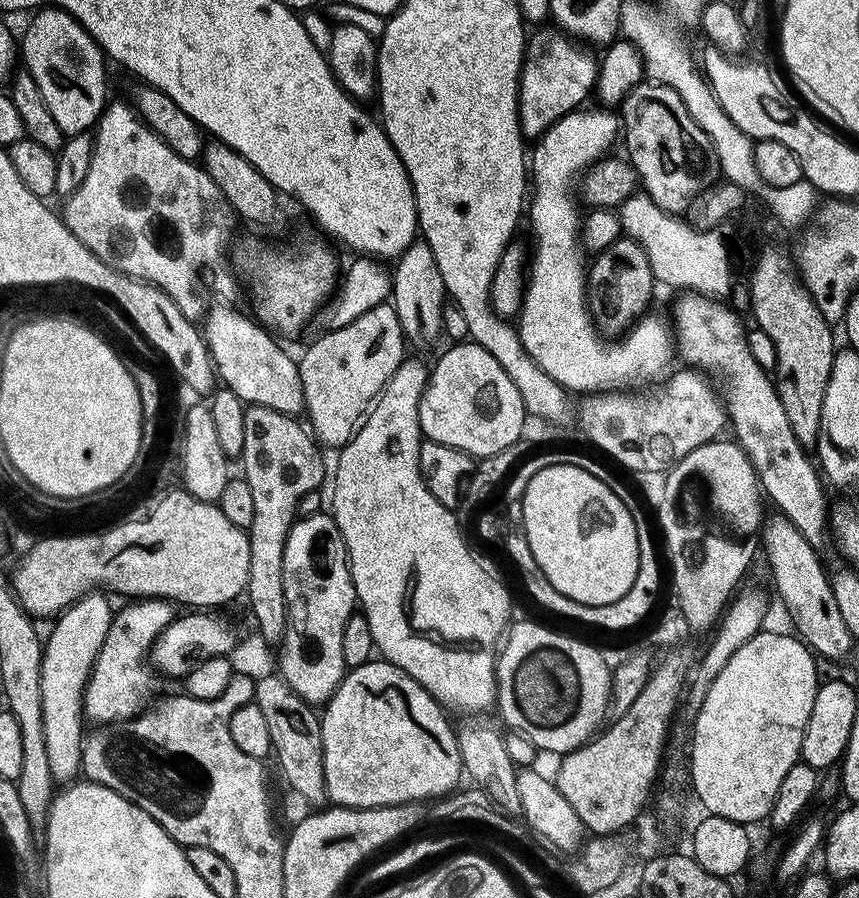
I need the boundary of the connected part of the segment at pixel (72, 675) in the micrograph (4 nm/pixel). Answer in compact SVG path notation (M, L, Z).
M103 591L89 592L55 617L56 625L46 636L41 658L42 730L53 781L72 782L81 775L80 749L86 739L84 688L92 677L92 667L106 642L114 607Z

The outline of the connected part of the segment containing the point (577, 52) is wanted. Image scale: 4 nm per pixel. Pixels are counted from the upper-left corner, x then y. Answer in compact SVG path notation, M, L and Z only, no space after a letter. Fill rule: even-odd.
M540 26L527 37L524 65L520 71L520 130L528 138L544 135L554 122L577 111L596 87L598 60L583 43L577 42L559 27Z

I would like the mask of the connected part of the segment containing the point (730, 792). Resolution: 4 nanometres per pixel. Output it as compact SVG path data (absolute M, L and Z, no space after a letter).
M767 630L757 631L746 643L737 650L729 662L722 668L718 678L706 690L706 702L702 702L702 710L696 719L696 725L692 727L692 750L690 753L690 767L692 769L692 792L698 799L704 803L704 812L713 816L733 820L743 826L751 826L755 820L764 820L769 815L772 804L775 802L775 796L778 794L782 778L786 777L790 768L800 760L800 747L802 738L806 730L806 722L810 718L810 706L814 706L816 689L818 687L818 660L810 651L807 644L795 635L783 636L780 632L766 632Z

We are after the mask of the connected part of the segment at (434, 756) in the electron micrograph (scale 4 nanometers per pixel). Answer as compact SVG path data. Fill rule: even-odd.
M371 658L353 667L320 716L327 799L341 808L381 808L447 797L462 778L462 763L457 729L444 715L442 705L416 679L387 660Z

